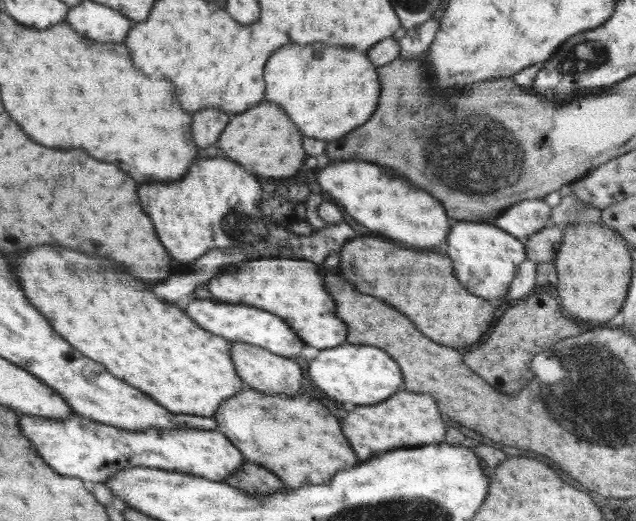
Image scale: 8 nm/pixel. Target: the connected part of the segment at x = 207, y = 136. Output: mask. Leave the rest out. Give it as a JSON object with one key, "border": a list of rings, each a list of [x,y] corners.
{"border":[[[206,109],[198,111],[192,117],[192,139],[198,147],[214,145],[224,131],[230,117],[218,109]]]}

